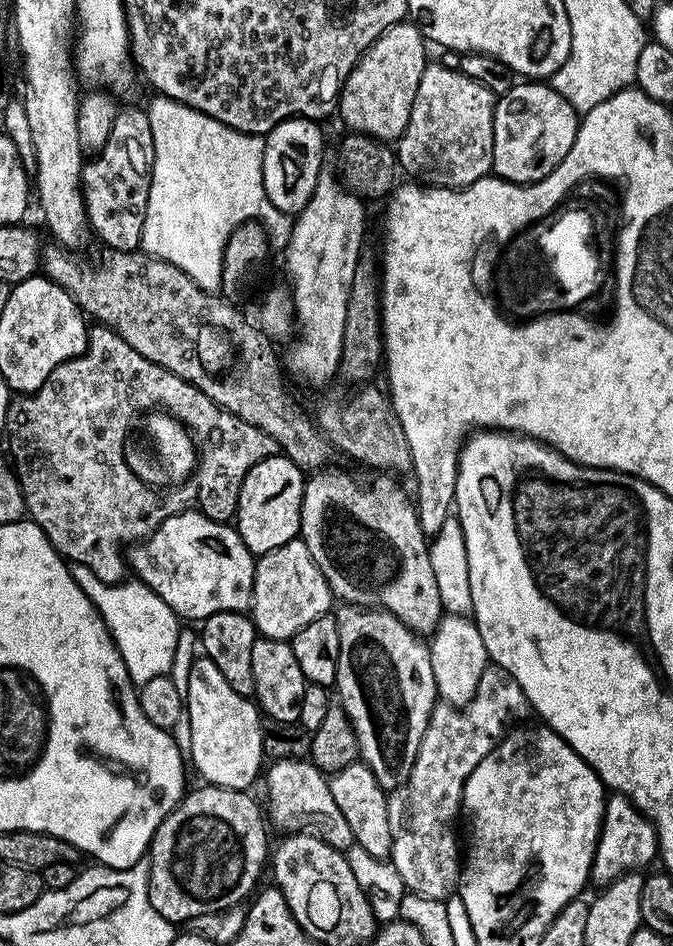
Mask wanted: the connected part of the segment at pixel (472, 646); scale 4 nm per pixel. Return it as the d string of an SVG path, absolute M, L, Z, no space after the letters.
M444 615L430 637L430 666L434 670L436 695L453 708L463 708L474 698L482 674L490 666L486 642L478 634L478 626L468 616Z

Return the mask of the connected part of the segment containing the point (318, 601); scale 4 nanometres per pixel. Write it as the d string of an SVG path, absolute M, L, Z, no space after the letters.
M297 538L295 540L291 540L290 542L286 542L286 546L278 546L278 550L270 550L267 554L259 557L259 559L256 560L256 569L254 570L254 586L252 587L252 607L250 609L250 615L252 617L252 621L254 621L256 624L256 631L260 636L265 636L271 640L291 641L292 636L294 634L298 634L298 630L302 630L302 626L306 626L306 622L314 622L314 618L329 615L331 608L328 607L330 607L331 604L334 604L334 597L332 591L330 590L330 586L326 582L326 578L322 574L322 570L318 570L318 566L312 561L310 550L306 550L306 546L304 545L303 540Z

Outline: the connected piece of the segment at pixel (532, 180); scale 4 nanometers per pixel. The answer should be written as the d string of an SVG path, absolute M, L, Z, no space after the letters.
M516 82L508 93L499 97L494 110L494 162L492 172L512 184L537 184L546 178L570 154L581 117L574 106L552 88L548 82Z

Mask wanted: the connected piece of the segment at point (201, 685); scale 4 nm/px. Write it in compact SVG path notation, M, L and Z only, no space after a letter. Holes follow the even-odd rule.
M201 655L188 668L188 685L182 691L186 701L186 719L190 726L190 764L196 767L205 785L229 788L239 792L257 783L266 764L262 734L262 713L249 697L238 694L230 682L222 678L218 666ZM261 767L261 768L260 768ZM257 775L257 776L256 776Z

